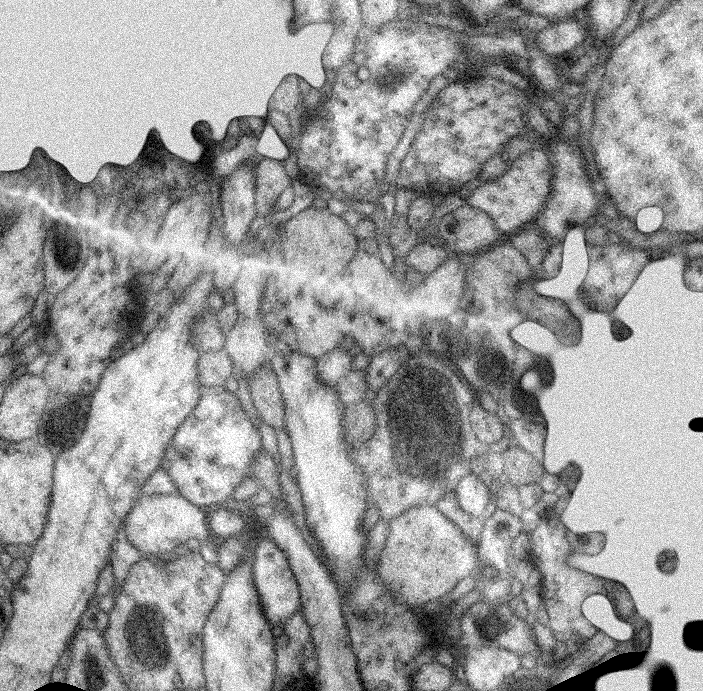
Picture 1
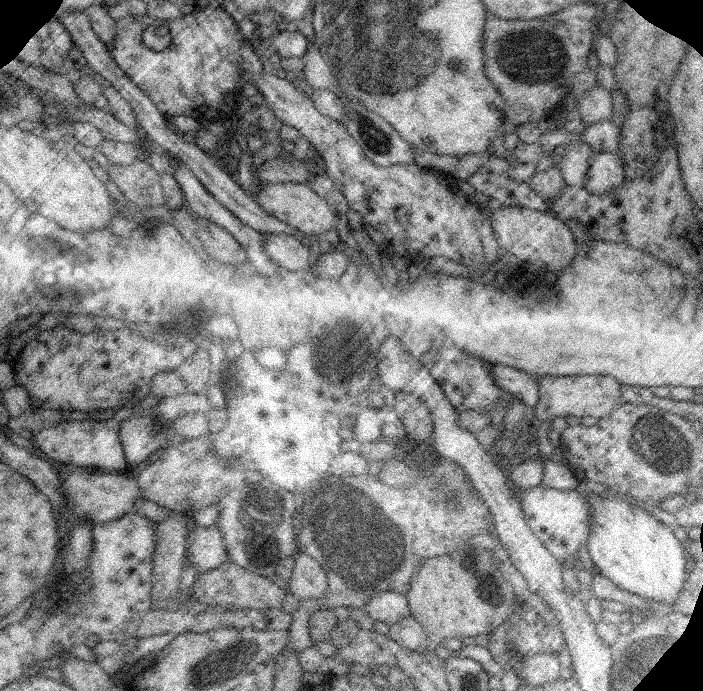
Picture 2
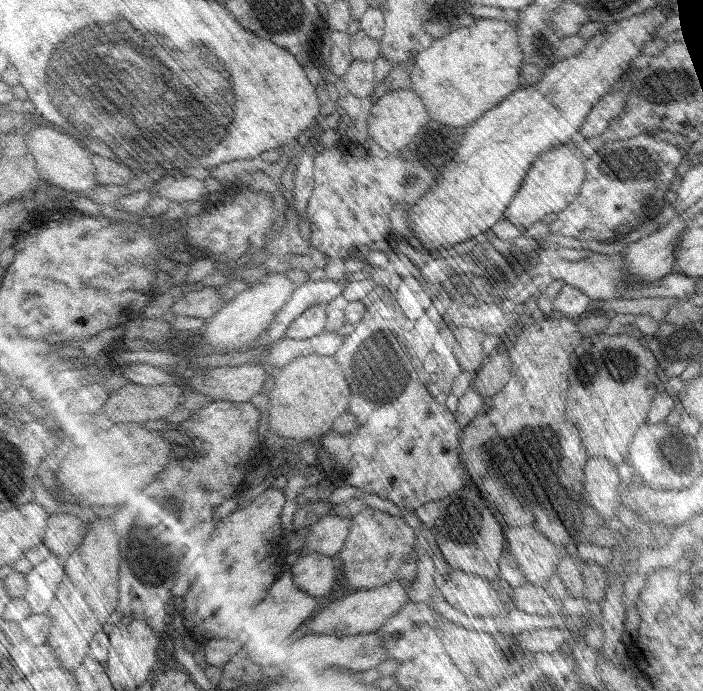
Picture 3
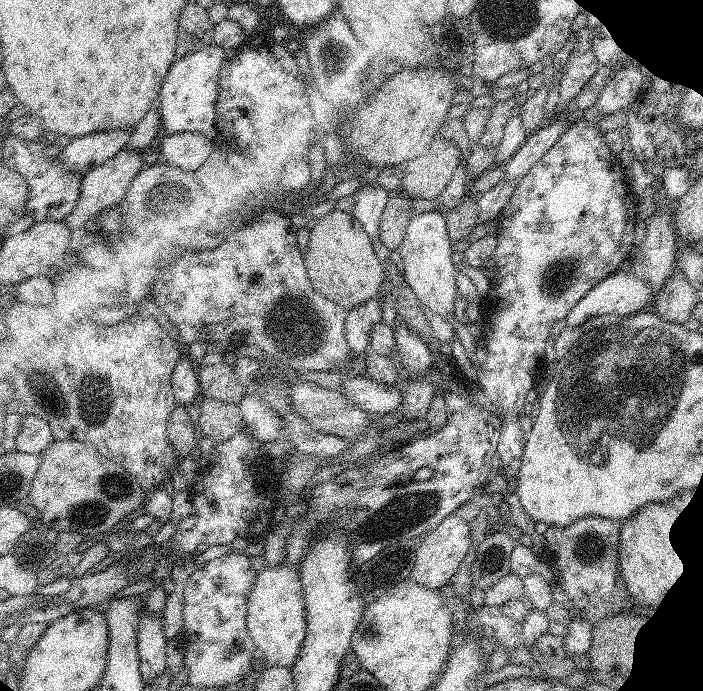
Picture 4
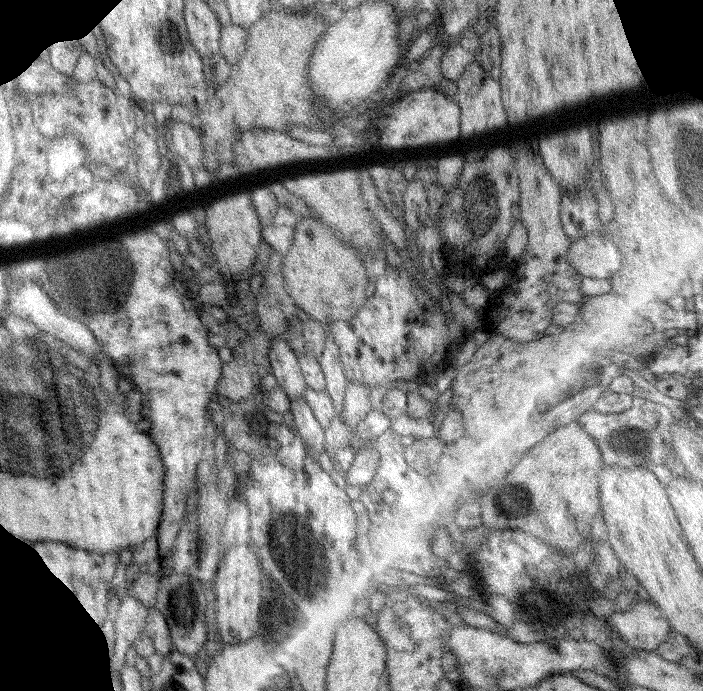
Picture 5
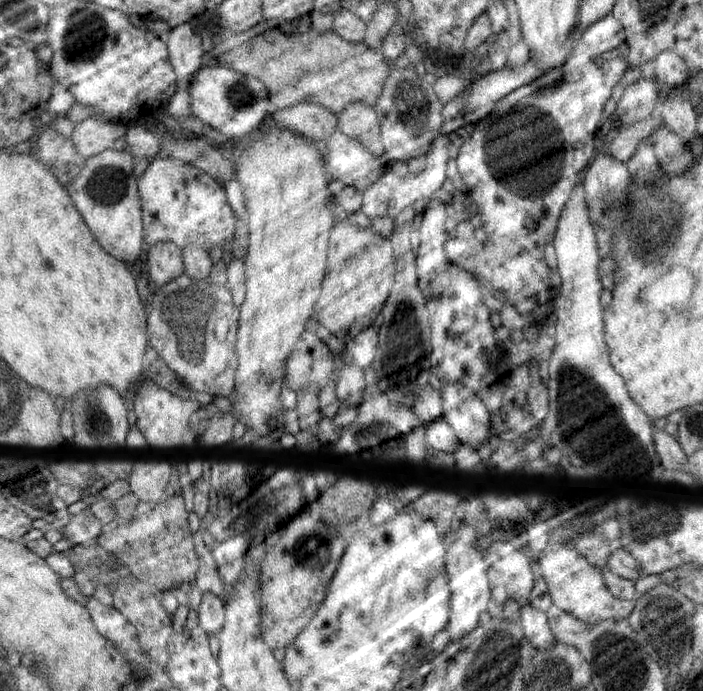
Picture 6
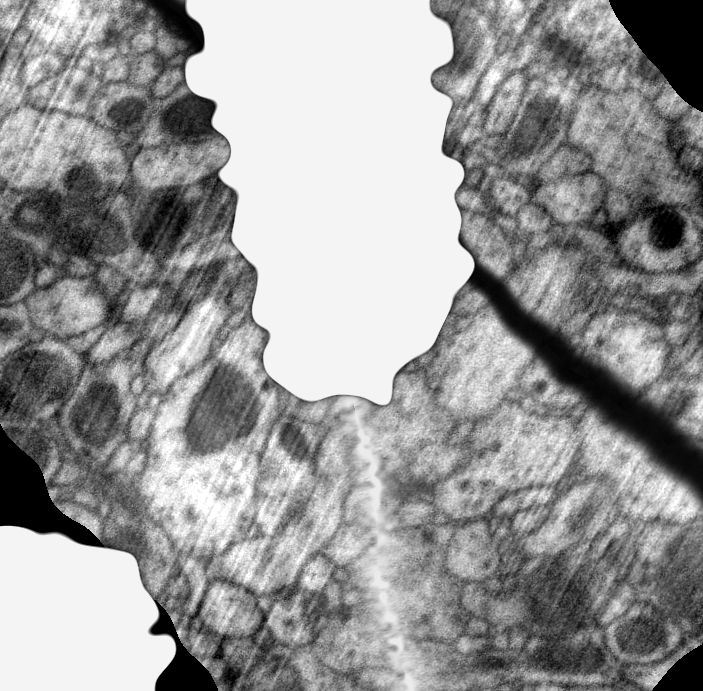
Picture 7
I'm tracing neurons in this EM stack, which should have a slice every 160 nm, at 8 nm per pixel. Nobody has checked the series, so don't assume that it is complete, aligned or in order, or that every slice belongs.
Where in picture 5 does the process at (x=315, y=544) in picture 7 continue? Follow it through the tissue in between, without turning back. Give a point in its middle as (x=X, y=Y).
(x=643, y=525)

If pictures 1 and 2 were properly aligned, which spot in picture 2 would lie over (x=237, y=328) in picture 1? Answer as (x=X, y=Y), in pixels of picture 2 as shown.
(x=378, y=330)

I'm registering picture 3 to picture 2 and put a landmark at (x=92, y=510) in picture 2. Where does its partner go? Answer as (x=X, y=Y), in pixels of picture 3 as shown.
(x=340, y=645)

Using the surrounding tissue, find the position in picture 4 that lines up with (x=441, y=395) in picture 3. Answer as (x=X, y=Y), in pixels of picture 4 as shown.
(x=214, y=354)

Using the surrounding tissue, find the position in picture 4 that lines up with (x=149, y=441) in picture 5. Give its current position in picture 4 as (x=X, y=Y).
(x=530, y=436)

